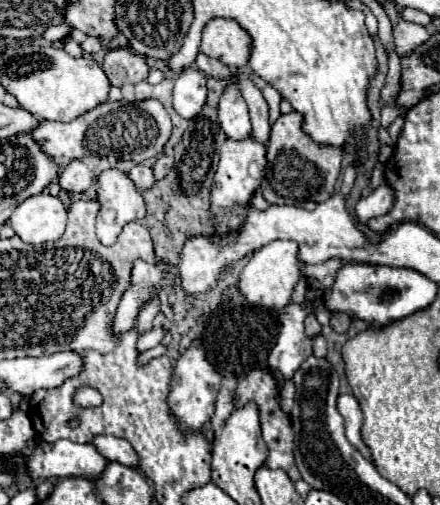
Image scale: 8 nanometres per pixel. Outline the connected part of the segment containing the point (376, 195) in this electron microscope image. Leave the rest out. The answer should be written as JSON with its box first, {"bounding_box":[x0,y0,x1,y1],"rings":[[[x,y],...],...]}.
{"bounding_box":[355,186,393,224],"rings":[[[381,186],[373,190],[373,194],[369,194],[367,198],[361,198],[355,204],[355,214],[357,214],[357,220],[365,224],[371,216],[381,216],[389,212],[391,206],[393,206],[393,192],[387,186]]]}

